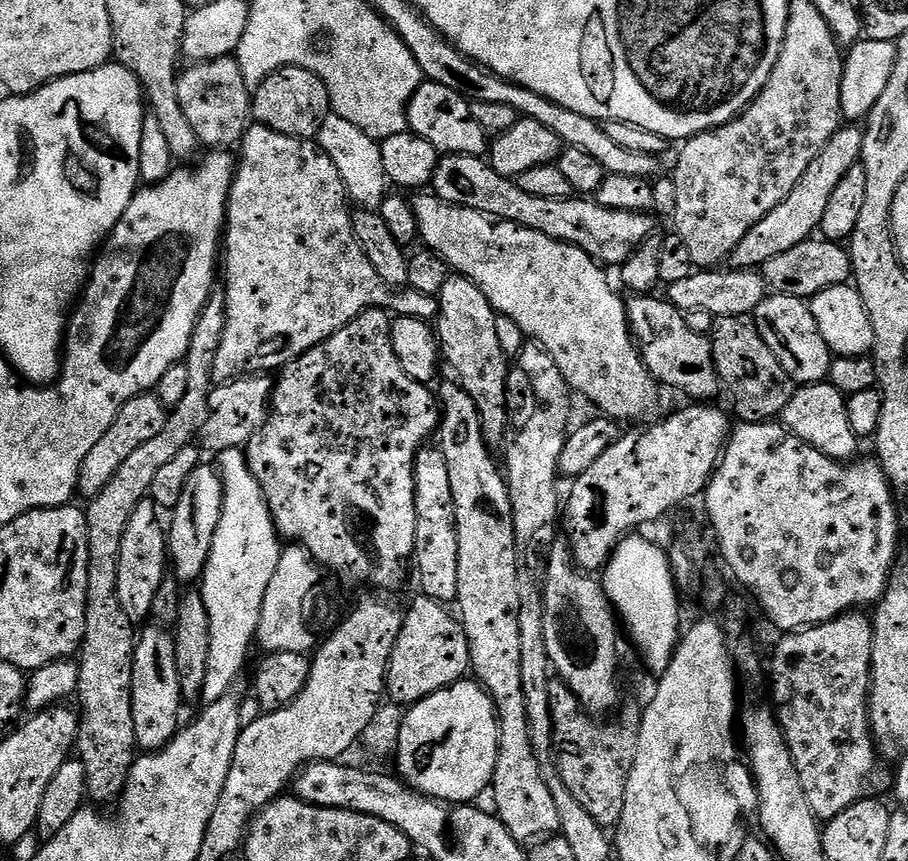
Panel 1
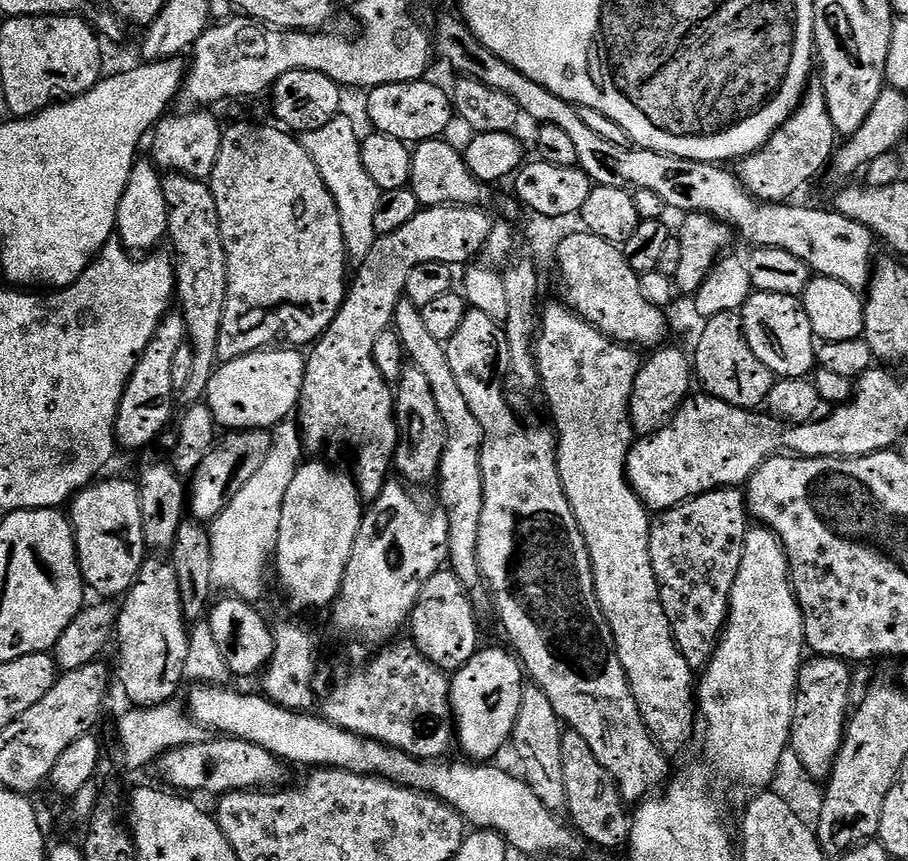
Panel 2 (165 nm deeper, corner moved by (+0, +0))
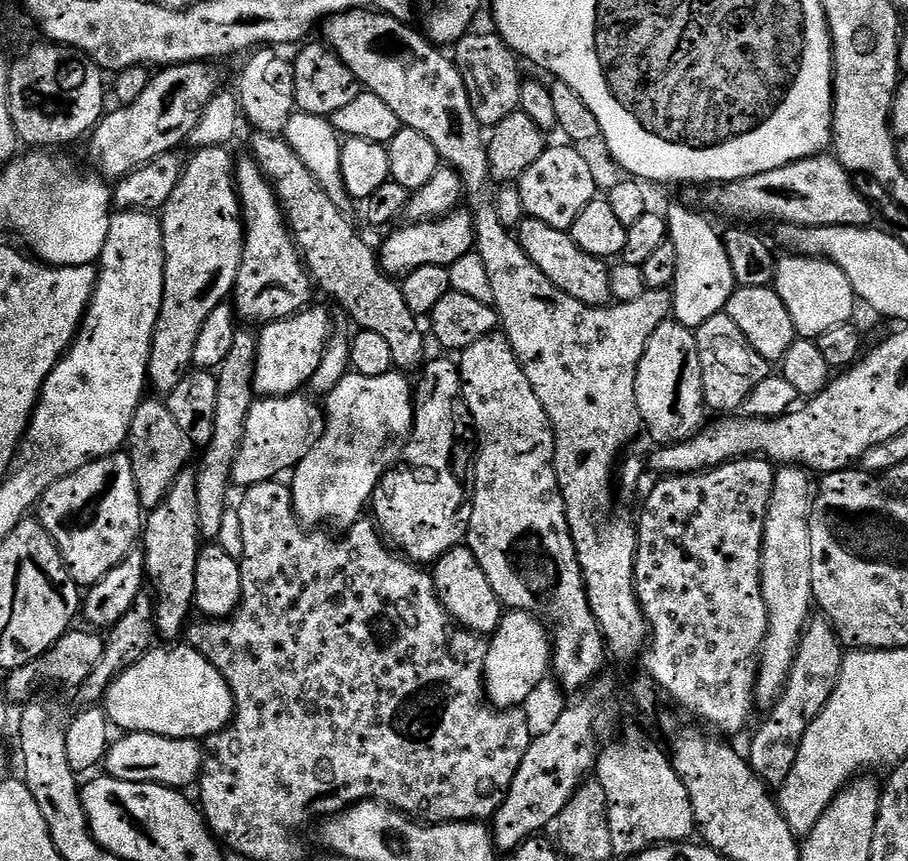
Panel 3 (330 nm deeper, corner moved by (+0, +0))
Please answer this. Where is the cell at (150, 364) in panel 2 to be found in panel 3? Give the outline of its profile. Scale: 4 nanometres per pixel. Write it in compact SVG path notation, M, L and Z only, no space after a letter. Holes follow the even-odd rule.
M227 147L202 148L193 151L185 163L184 173L174 186L174 194L165 202L159 213L160 229L164 239L164 293L158 314L156 329L152 335L152 349L148 359L148 384L156 387L160 394L167 394L182 382L182 378L193 371L192 359L200 344L200 335L216 307L233 295L238 270L244 253L244 218L240 210L240 193L236 186L234 156Z

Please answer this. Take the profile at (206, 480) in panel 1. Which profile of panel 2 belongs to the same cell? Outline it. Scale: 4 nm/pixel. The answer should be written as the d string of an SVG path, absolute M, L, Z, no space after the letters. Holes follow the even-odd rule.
M273 346L267 350L251 352L233 360L225 360L210 378L206 403L221 429L237 428L228 437L213 444L210 454L202 458L202 466L190 477L188 508L191 519L211 522L230 506L230 502L258 474L268 451L272 448L272 436L260 428L275 429L300 406L304 382L306 356L292 346Z

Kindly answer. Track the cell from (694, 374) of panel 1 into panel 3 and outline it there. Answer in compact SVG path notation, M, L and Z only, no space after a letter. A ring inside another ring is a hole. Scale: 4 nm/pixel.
M524 218L518 227L518 239L534 266L538 266L538 270L542 270L542 274L546 274L546 278L558 286L558 290L570 294L570 298L578 298L578 302L597 306L607 305L612 300L609 265L597 256L586 254L586 250L572 241L568 232L554 230L554 226L546 226L546 222Z

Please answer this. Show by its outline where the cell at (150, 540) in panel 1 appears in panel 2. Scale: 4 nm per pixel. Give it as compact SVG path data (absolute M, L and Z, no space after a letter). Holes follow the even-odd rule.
M135 479L103 480L89 484L83 492L72 497L70 519L85 585L100 595L97 597L123 598L139 578L149 551L142 532L140 486Z

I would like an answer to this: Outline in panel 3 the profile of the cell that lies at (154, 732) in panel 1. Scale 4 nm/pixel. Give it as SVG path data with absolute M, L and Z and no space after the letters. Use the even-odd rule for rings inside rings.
M180 471L160 505L147 513L142 524L144 570L153 588L156 631L161 637L181 635L190 620L188 611L194 608L194 570L202 547L196 498L195 471Z

